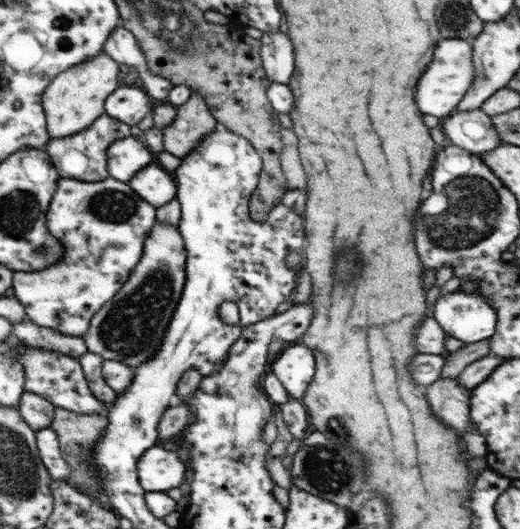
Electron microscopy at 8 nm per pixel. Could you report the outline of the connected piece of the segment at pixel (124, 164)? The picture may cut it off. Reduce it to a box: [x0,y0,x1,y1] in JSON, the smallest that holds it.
[107,135,152,183]

